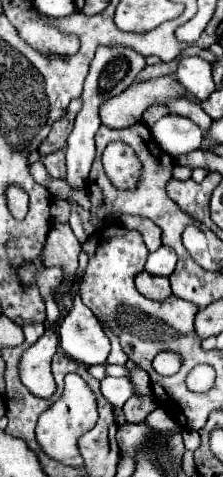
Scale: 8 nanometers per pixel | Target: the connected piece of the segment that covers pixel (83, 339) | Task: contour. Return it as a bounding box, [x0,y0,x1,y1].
[58,294,110,366]

